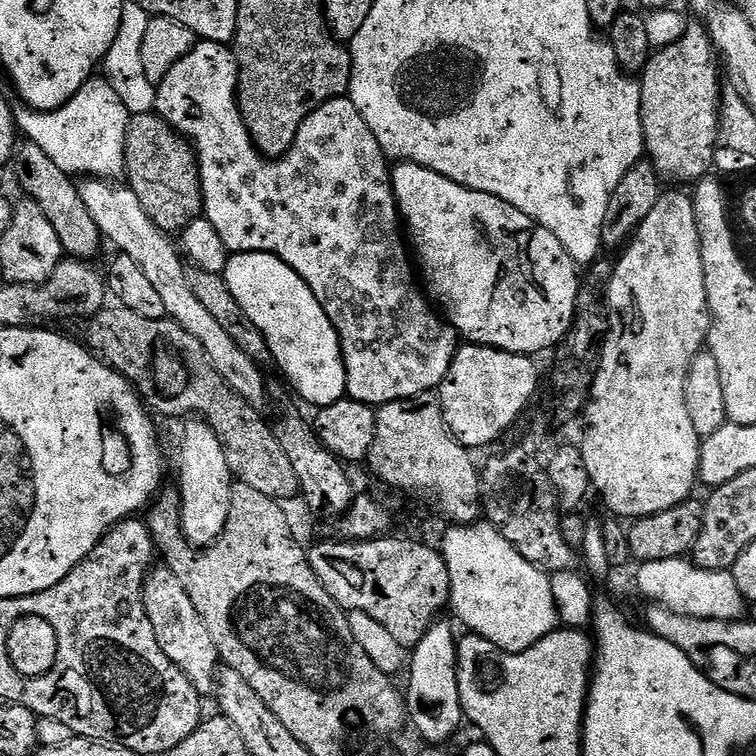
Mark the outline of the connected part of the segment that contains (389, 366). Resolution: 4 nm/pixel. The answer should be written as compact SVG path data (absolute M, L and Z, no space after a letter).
M200 40L192 47L190 54L186 54L186 58L174 62L174 70L170 70L170 74L166 74L166 78L162 78L162 82L156 85L156 107L154 109L156 115L164 119L171 128L176 129L179 135L187 138L196 150L196 161L200 167L200 185L204 195L203 215L212 223L214 230L218 230L218 238L222 238L229 253L270 252L279 260L285 260L308 283L310 290L320 299L320 305L324 307L330 322L336 328L346 366L348 396L351 399L363 404L379 406L439 389L450 370L452 359L456 356L458 333L447 319L442 318L441 313L434 307L433 301L426 295L422 284L412 277L413 261L410 259L410 248L406 243L405 233L402 231L400 209L396 206L396 195L392 189L390 160L384 155L378 138L374 138L370 126L366 126L362 114L358 114L352 100L337 98L328 100L304 119L294 146L285 156L265 158L260 149L256 147L254 137L248 133L248 127L244 124L240 113L239 81L240 67L236 61L235 51L226 44Z

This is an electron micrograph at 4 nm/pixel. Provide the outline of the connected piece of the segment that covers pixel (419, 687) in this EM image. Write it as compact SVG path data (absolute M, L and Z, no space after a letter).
M443 622L433 624L432 628L418 642L410 652L410 671L408 676L408 692L406 688L406 712L410 717L410 724L420 731L420 736L432 746L440 746L456 732L456 727L464 720L464 711L458 688L458 670L456 669L456 645L458 643L457 633L452 633L452 628Z

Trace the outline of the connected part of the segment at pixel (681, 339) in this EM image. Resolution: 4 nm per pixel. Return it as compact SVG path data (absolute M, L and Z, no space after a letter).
M665 191L660 197L658 206L646 214L640 224L640 229L632 237L630 243L619 253L620 261L612 272L612 281L608 284L608 335L604 338L604 347L600 353L600 369L592 387L592 396L588 400L586 417L588 429L584 432L584 444L581 452L586 462L586 470L592 479L592 488L600 491L604 504L611 515L616 518L639 518L653 516L662 510L670 510L693 495L692 487L697 487L700 475L700 445L701 436L690 423L690 413L686 410L686 374L690 370L690 362L705 347L708 339L708 329L712 327L712 311L708 309L708 290L704 259L700 249L700 217L697 205L684 192Z

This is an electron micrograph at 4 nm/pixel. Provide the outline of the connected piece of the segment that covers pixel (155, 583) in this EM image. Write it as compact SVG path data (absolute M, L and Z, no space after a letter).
M156 566L149 571L144 579L144 605L150 626L154 626L158 646L162 646L162 654L166 654L166 658L170 658L170 662L190 678L201 697L211 697L216 691L222 661L214 646L214 638L210 638L210 630L206 630L206 622L202 622L198 610L194 610L194 602L190 602L190 594L186 594L186 586L178 582L174 570Z

